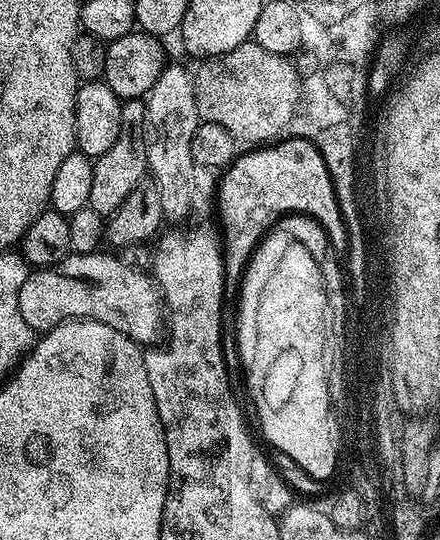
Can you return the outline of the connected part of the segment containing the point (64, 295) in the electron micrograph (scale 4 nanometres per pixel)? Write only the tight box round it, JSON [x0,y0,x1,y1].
[19,252,165,344]

